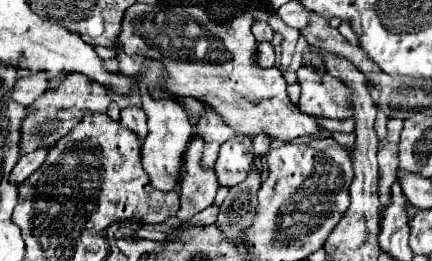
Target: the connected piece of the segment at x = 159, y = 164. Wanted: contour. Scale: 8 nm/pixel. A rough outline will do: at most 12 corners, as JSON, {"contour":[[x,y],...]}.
{"contour":[[144,59],[138,75],[150,185],[174,191],[194,125],[174,99],[152,99],[164,67]]}

